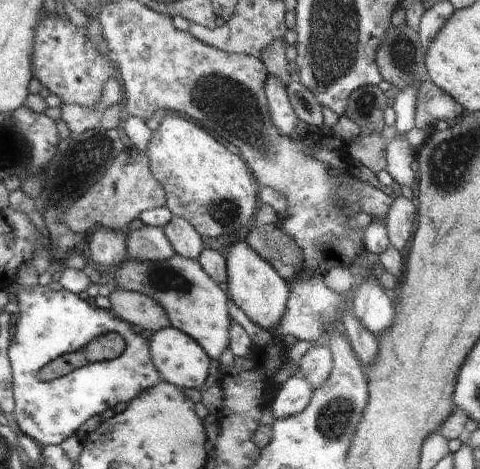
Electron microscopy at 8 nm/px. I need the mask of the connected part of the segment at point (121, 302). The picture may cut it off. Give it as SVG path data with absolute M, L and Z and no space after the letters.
M112 289L108 298L117 316L130 325L140 326L147 336L171 327L164 308L144 294Z

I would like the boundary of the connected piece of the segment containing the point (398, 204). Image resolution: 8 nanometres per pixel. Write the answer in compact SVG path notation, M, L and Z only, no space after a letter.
M397 192L394 202L386 214L385 224L390 244L398 250L406 248L406 244L410 244L414 228L416 228L416 208L414 208L412 200Z

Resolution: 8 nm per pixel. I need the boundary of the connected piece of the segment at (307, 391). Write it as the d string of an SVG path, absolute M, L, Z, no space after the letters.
M299 374L290 376L279 386L280 392L276 394L271 407L275 419L300 414L310 404L314 394L308 378Z

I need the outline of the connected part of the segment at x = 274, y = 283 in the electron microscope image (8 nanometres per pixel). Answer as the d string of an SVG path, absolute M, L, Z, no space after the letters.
M246 242L232 244L225 258L228 270L228 284L225 289L228 296L242 309L252 324L256 324L264 333L275 335L273 331L280 326L290 299L289 283L285 282L268 262L264 262Z

